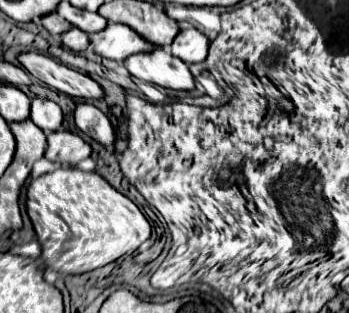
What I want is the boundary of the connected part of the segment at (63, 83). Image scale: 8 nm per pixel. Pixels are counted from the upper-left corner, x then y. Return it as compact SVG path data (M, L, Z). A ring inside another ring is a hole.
M20 52L18 62L36 80L40 80L46 86L50 86L58 92L64 92L72 98L102 98L104 96L100 84L94 82L90 76L60 64L46 54Z

